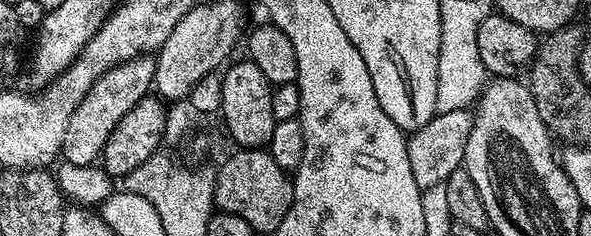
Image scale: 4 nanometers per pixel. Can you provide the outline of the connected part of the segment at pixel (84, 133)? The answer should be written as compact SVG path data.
M139 56L130 62L112 68L80 100L76 112L72 112L72 120L68 120L68 132L64 132L61 157L72 164L95 165L101 159L104 144L108 144L108 136L112 136L112 128L140 104L140 100L151 93L154 85L154 58Z

